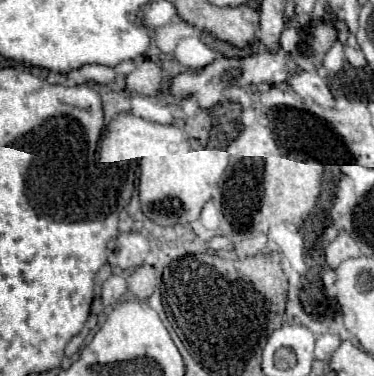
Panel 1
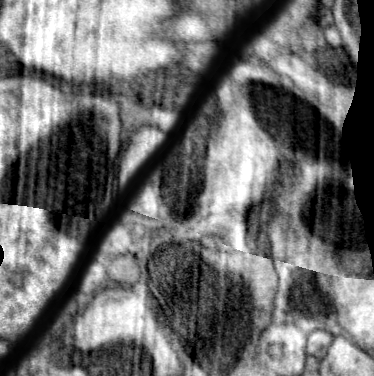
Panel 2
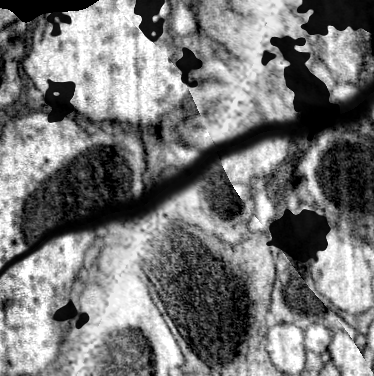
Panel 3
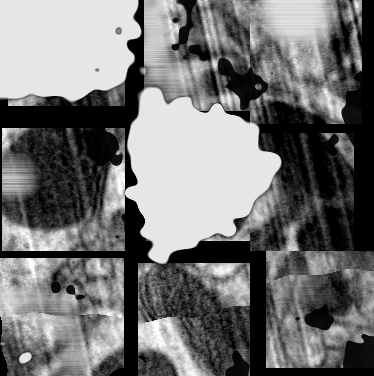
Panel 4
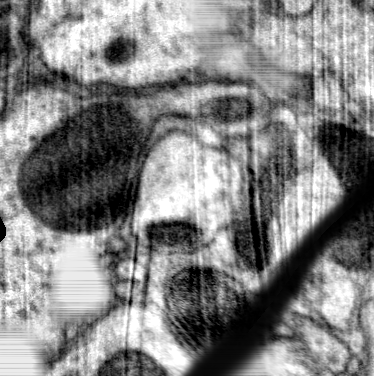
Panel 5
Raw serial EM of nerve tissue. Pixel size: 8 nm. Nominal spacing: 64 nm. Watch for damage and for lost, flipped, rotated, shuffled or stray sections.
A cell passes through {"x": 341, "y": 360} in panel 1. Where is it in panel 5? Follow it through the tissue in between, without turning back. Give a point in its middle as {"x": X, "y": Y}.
{"x": 331, "y": 353}

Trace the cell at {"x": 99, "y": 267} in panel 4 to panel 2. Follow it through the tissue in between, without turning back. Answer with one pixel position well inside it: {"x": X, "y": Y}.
{"x": 114, "y": 240}

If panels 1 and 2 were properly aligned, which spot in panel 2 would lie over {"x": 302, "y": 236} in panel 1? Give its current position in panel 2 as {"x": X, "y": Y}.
{"x": 245, "y": 221}

